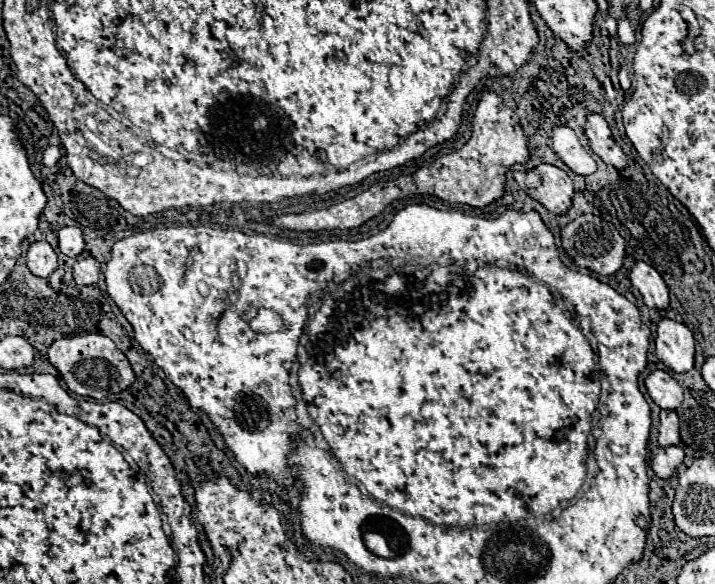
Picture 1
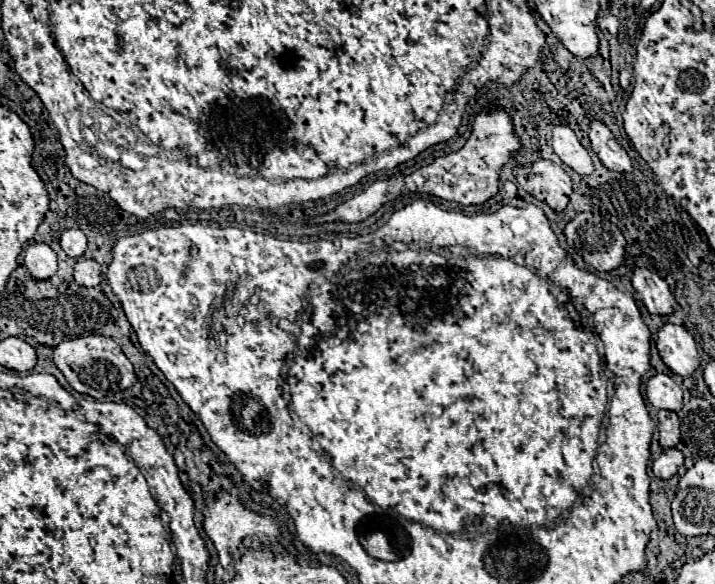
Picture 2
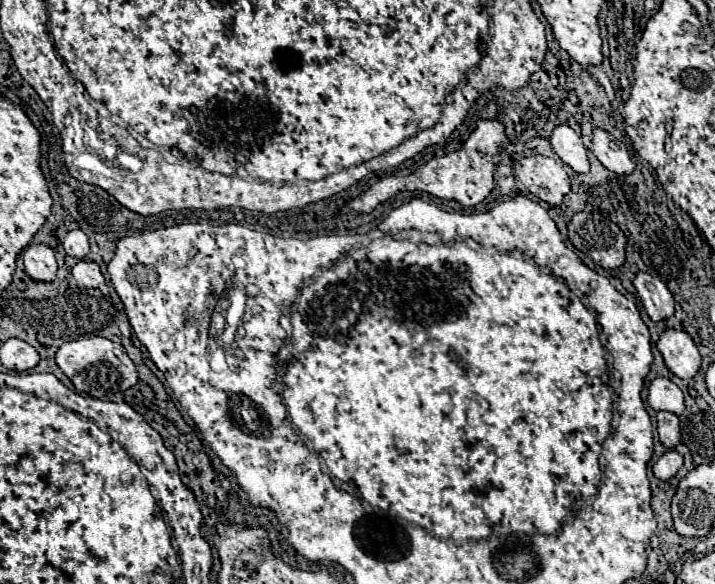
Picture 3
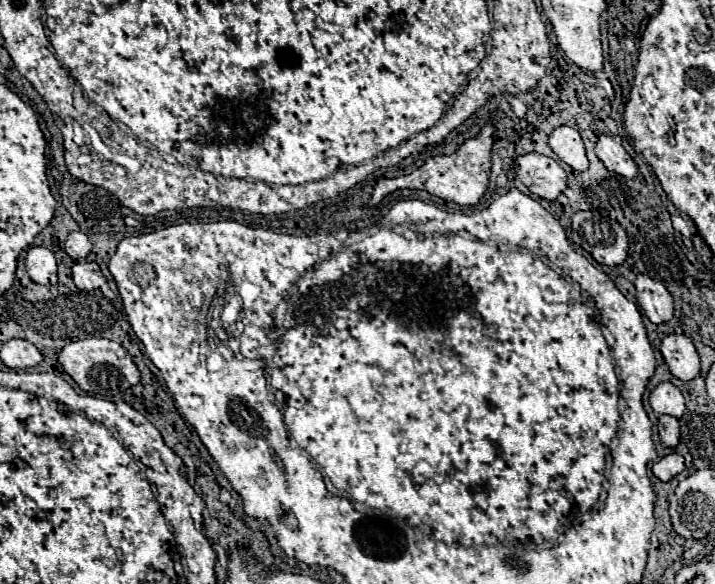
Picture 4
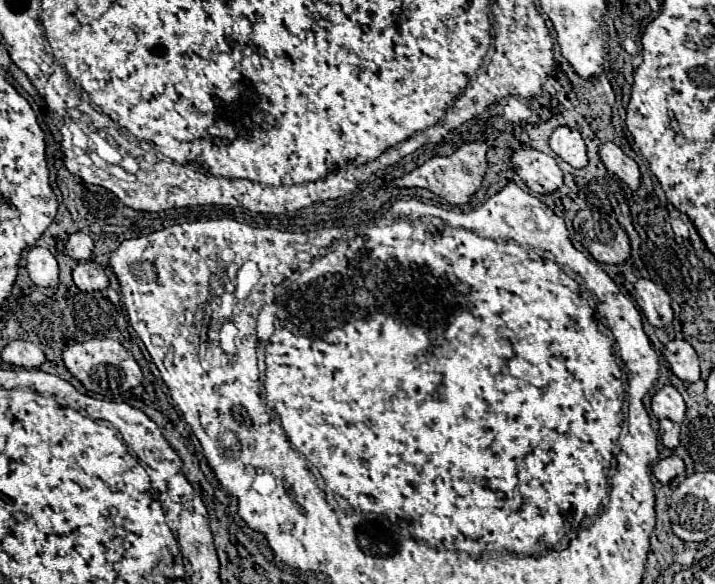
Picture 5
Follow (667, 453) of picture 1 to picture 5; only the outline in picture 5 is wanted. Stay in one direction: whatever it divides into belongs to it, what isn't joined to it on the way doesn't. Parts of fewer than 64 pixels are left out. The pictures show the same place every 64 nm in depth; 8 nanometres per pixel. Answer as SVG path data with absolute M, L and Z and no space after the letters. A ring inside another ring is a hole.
M672 454L672 456L664 458L664 460L660 460L660 462L652 468L652 472L654 472L654 476L656 476L662 484L670 484L678 474L684 472L684 462L682 462L680 456Z

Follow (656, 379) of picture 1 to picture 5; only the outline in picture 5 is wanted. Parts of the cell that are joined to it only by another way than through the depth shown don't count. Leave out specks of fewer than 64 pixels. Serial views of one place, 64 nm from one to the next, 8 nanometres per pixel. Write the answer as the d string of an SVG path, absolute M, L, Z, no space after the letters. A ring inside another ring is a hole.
M662 386L654 396L652 396L652 410L658 418L670 418L674 422L684 420L684 398L674 386Z

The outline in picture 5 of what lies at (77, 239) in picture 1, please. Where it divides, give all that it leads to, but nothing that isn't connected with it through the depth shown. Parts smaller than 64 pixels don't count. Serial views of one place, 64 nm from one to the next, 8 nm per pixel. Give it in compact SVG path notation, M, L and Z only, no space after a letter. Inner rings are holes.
M74 232L66 242L66 254L78 262L88 260L92 254L92 248L94 248L92 238L84 232Z

